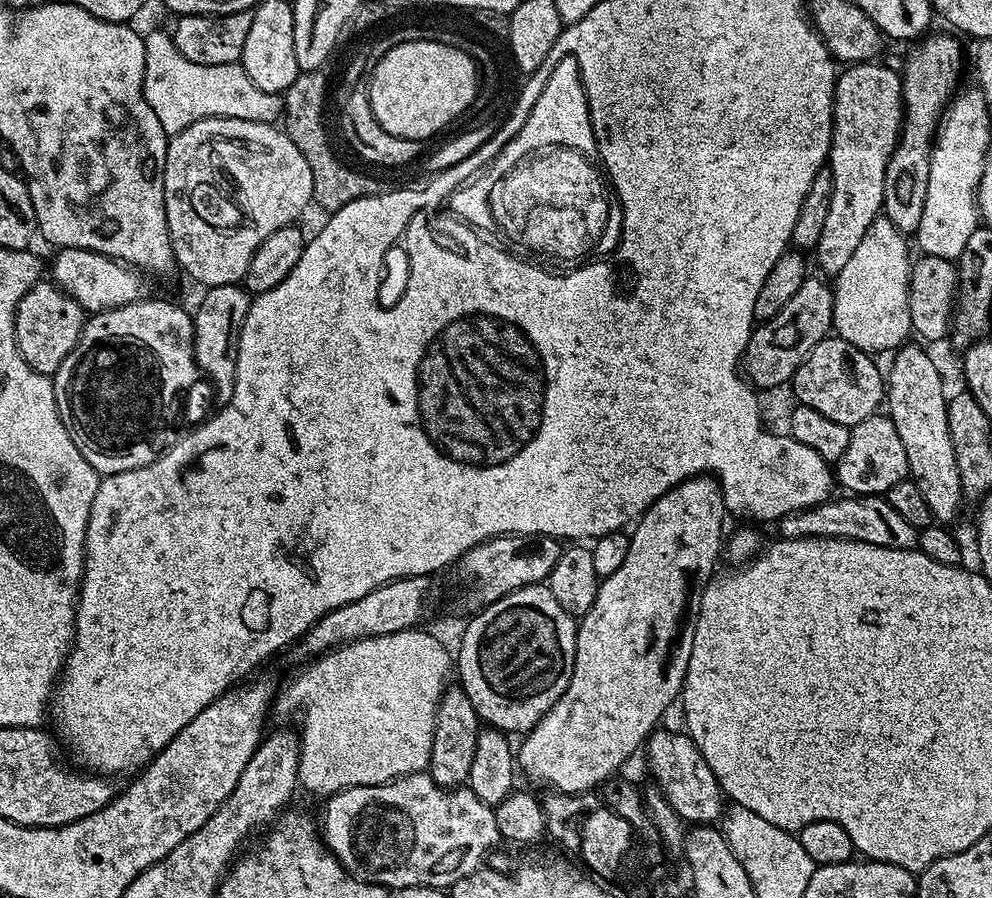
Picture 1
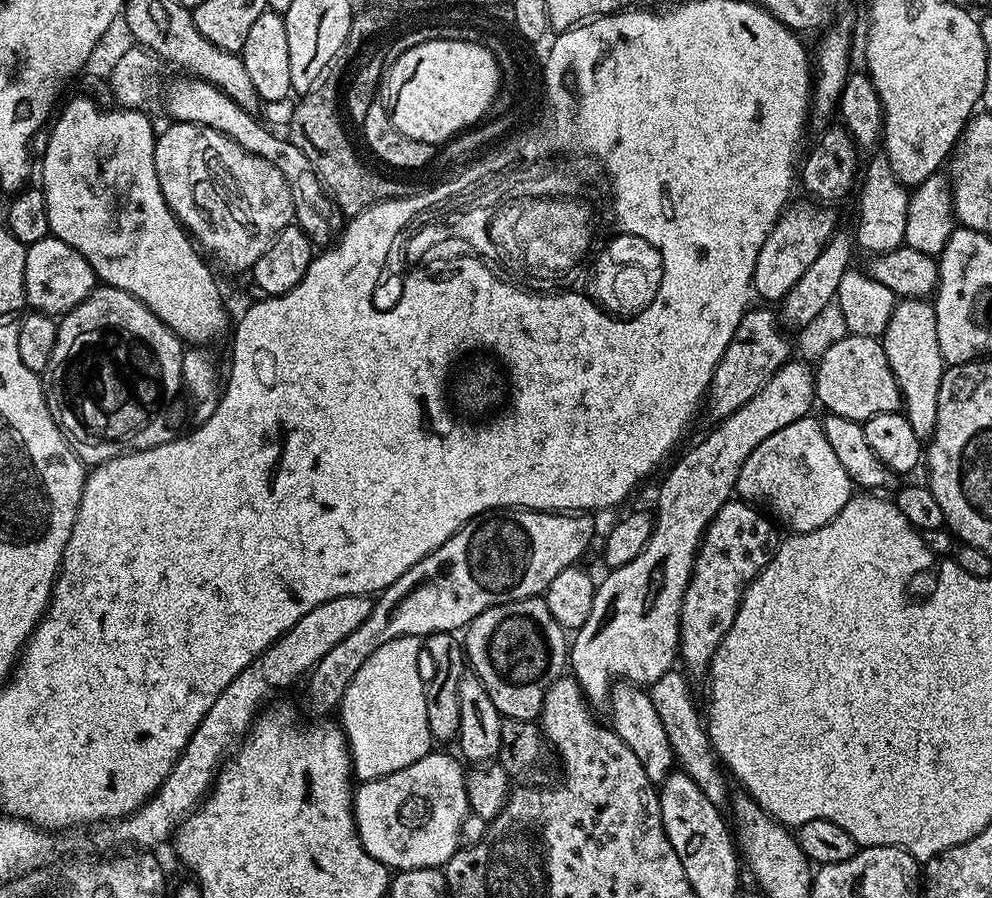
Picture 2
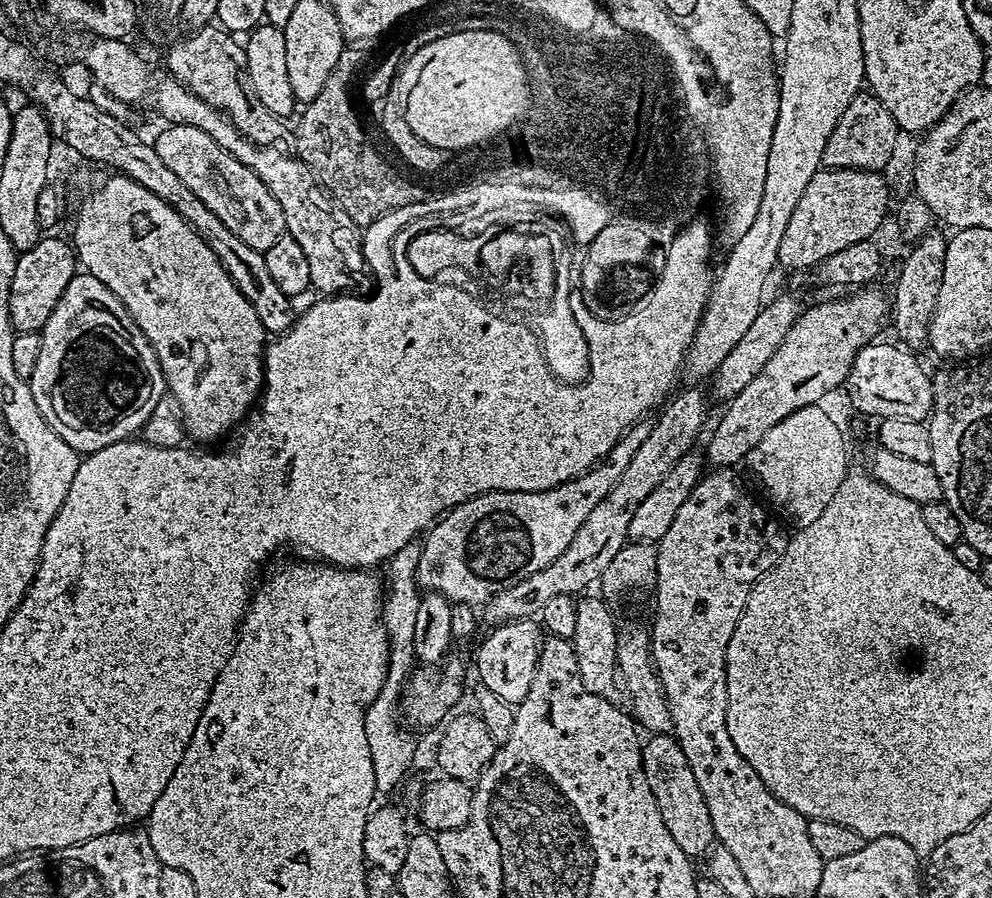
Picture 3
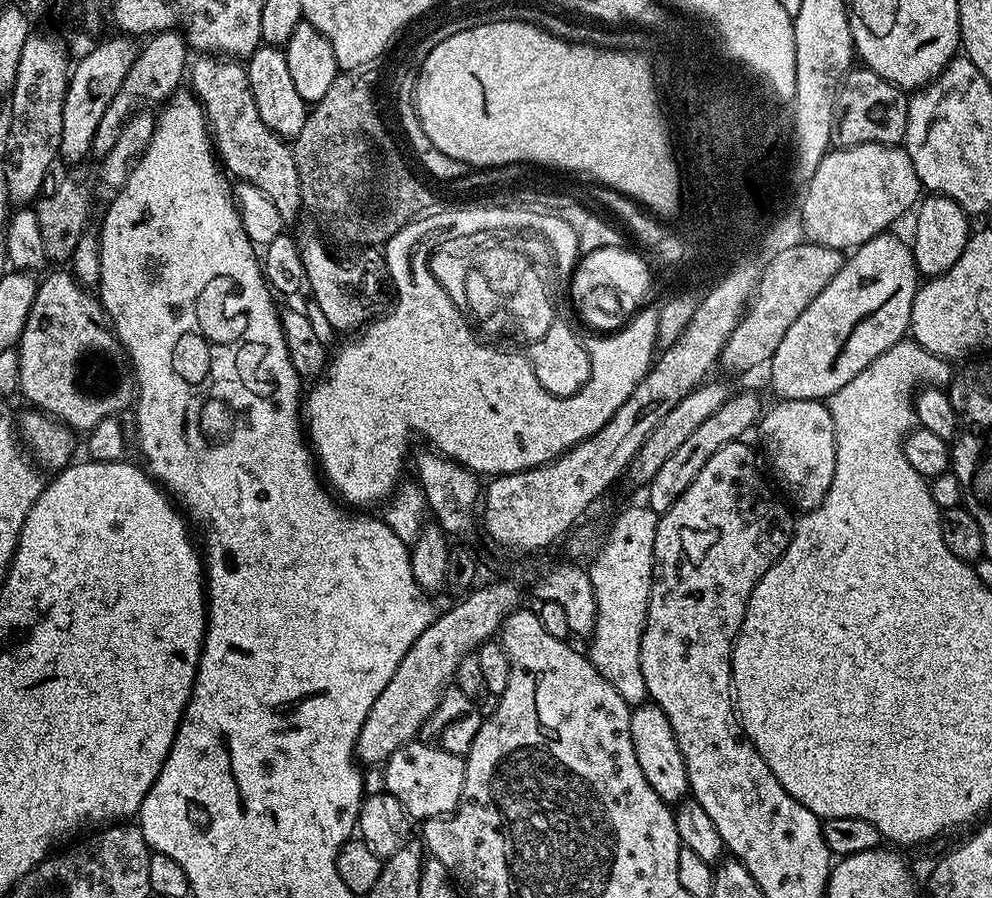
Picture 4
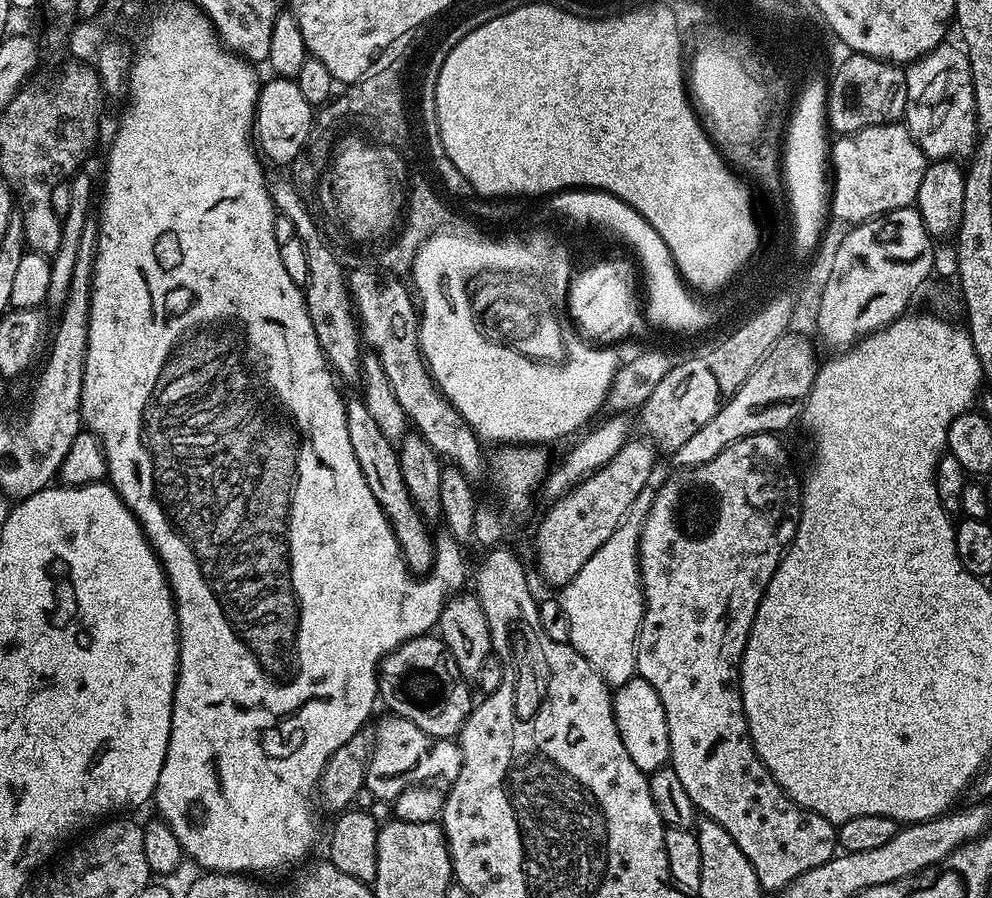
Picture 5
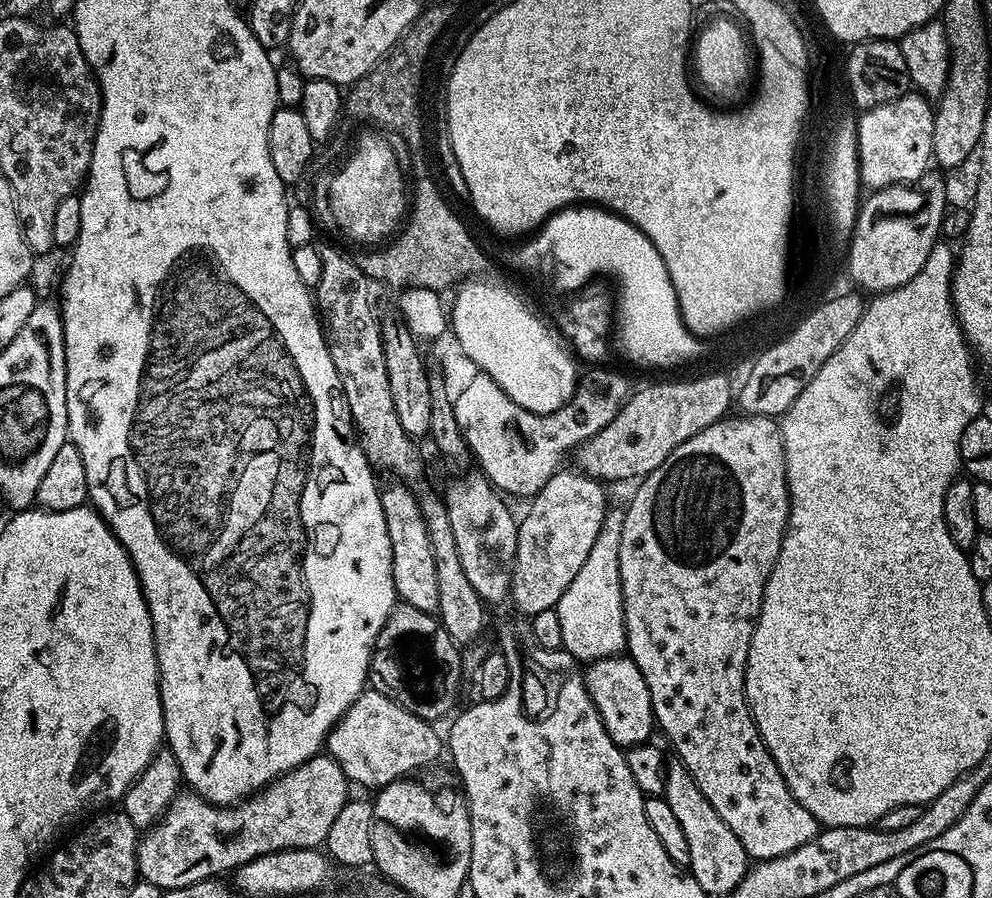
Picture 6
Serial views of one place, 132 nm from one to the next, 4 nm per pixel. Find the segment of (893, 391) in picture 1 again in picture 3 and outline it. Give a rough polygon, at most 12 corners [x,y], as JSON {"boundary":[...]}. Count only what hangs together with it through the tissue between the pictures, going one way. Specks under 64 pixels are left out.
{"boundary":[[928,231],[890,292],[890,324],[925,347],[949,237]]}

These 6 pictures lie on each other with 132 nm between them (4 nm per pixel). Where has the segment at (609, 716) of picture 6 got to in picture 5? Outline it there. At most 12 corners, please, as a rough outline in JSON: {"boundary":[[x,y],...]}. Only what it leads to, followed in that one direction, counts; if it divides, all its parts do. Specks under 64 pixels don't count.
{"boundary":[[633,678],[612,692],[622,746],[645,774],[670,760],[658,690]]}

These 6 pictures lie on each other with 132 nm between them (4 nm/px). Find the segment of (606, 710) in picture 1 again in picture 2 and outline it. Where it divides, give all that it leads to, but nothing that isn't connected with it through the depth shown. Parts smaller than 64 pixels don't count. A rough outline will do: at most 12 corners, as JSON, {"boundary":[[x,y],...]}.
{"boundary":[[783,364],[660,484],[650,542],[596,585],[570,672],[593,705],[673,671],[704,531],[746,458],[814,408]]}

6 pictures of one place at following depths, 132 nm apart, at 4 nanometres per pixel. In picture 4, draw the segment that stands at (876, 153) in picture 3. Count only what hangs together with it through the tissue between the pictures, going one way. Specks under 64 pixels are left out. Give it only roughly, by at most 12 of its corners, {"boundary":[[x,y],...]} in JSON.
{"boundary":[[863,66],[836,92],[832,148],[899,145],[905,89]]}

